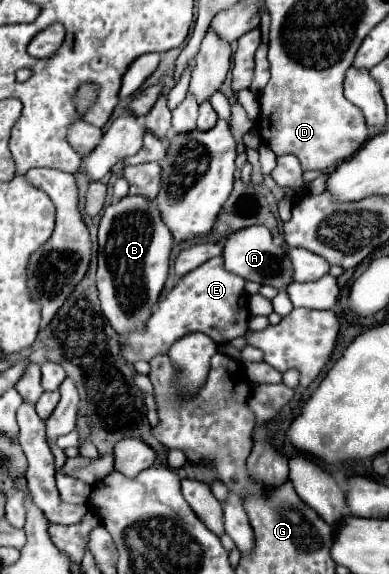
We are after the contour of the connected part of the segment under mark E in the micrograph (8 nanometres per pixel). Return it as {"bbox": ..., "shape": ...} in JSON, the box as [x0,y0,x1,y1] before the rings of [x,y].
{"bbox":[118,256,250,364],"shape":[[[222,256],[210,258],[208,262],[180,278],[180,282],[166,294],[166,298],[158,302],[144,330],[134,330],[132,334],[118,336],[120,354],[130,364],[138,360],[150,362],[154,356],[166,354],[176,340],[192,332],[208,334],[216,344],[224,344],[238,336],[244,336],[248,330],[246,322],[250,318],[244,282],[244,278],[224,270]]]}

